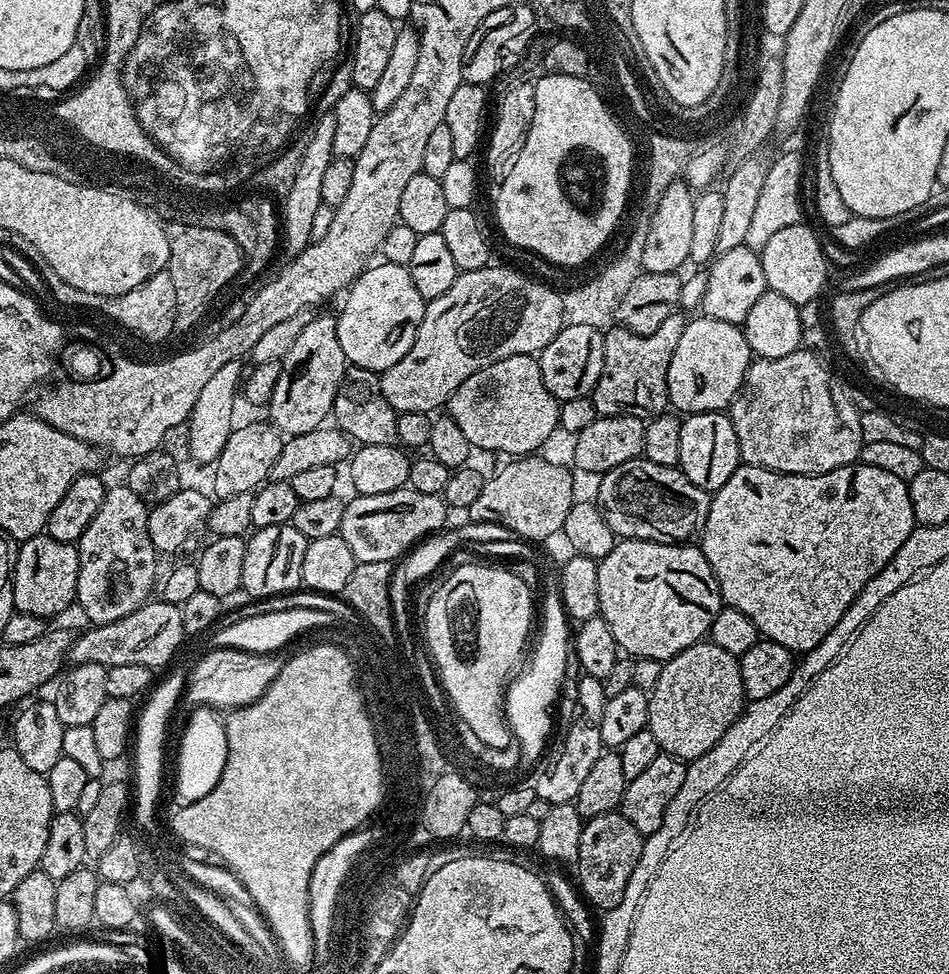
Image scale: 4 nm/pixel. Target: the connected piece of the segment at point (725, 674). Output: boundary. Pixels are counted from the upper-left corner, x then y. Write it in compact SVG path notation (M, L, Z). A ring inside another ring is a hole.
M701 642L663 661L658 686L648 693L648 729L658 738L661 753L687 762L706 754L744 713L746 697L737 657L711 642Z

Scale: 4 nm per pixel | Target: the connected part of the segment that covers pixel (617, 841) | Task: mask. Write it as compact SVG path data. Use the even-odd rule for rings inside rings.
M620 810L598 814L585 823L582 846L578 846L574 871L579 891L593 909L600 908L601 913L606 913L618 906L618 902L622 902L626 882L630 882L630 874L642 855L643 845L644 837L626 820Z

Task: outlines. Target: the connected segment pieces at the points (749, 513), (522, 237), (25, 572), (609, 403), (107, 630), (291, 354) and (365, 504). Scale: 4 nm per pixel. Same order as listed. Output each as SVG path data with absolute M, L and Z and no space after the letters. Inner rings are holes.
M857 462L826 474L799 476L741 463L726 478L726 486L711 493L698 546L718 578L725 605L742 610L763 639L773 640L793 654L803 654L814 650L834 630L850 602L894 558L898 546L917 526L908 481L894 478L878 466Z
M554 74L553 76L542 76L534 88L534 108L532 123L525 134L525 144L521 153L518 154L517 165L510 171L509 178L498 184L500 197L496 200L496 208L500 213L496 216L496 224L500 232L516 248L529 248L536 256L549 260L552 264L561 264L564 268L572 268L575 264L584 264L620 226L616 223L616 216L620 216L620 208L628 204L632 184L633 161L629 154L629 145L624 145L624 136L618 135L616 123L608 120L607 114L600 108L600 99L592 96L592 88L587 88L579 76L567 76L566 74Z
M46 534L23 541L12 565L12 607L17 612L51 618L73 607L80 556L76 544L58 542Z
M679 311L670 314L654 334L634 334L628 328L612 326L604 332L602 378L594 386L591 398L597 416L623 416L625 414L660 414L669 407L666 374L670 358L682 339L686 320Z
M152 598L133 613L118 618L118 622L98 624L77 635L68 651L68 660L75 664L100 664L109 669L114 666L137 665L153 670L167 669L180 643L186 639L179 604L167 604L162 598Z
M313 315L312 321L298 334L294 346L280 361L278 386L266 406L267 419L285 437L310 434L331 417L344 372L350 367L338 342L336 316ZM326 419L326 420L324 420Z
M402 487L398 490L390 490L390 494L366 494L365 496L356 494L353 495L353 500L350 499L345 503L344 513L342 514L342 526L340 527L339 536L344 539L346 546L350 546L350 554L354 554L357 564L362 562L386 562L387 560L396 562L401 559L413 546L420 543L421 540L441 531L445 527L444 519L450 515L449 509L446 507L443 499L440 496L431 496L430 494L418 494L413 488Z

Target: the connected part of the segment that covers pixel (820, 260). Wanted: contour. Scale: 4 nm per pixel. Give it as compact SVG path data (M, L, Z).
M801 222L778 230L759 251L769 289L782 294L782 298L790 298L790 302L797 306L817 299L828 280L828 260L824 257L824 248L815 230L807 228L806 224Z

